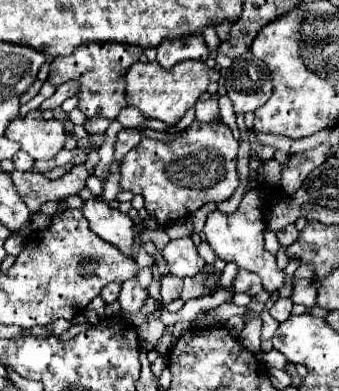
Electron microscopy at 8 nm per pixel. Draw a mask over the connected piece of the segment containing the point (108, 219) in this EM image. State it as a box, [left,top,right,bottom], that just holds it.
[81,197,133,257]

